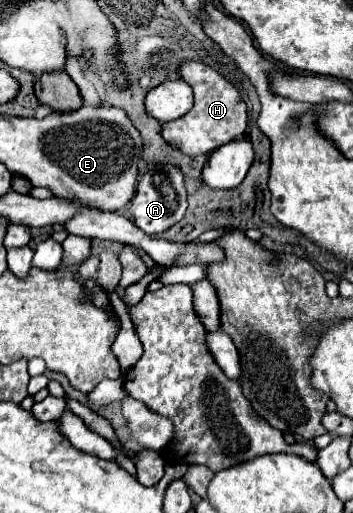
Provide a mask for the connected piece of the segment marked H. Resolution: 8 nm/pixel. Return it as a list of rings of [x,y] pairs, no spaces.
[[[190,60],[180,66],[180,76],[194,90],[194,108],[186,116],[164,124],[162,136],[172,148],[176,148],[188,156],[212,154],[216,148],[220,148],[244,134],[244,130],[248,126],[246,104],[244,104],[240,92],[222,74],[218,74],[204,62]]]

